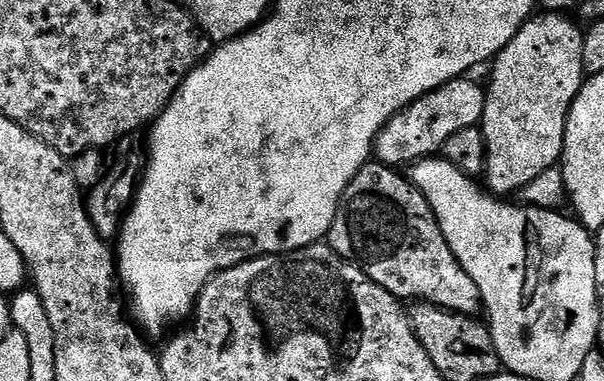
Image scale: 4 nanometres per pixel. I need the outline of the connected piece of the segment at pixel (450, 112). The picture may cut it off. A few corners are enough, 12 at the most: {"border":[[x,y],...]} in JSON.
{"border":[[459,79],[413,101],[373,156],[409,167],[481,122],[486,90]]}

